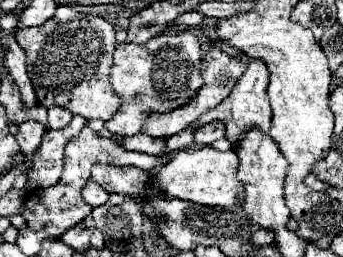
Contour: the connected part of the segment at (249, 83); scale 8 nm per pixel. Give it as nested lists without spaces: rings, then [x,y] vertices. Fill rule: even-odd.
[[[249,61],[247,71],[241,75],[241,79],[237,79],[237,83],[233,85],[233,91],[217,107],[205,111],[205,115],[197,119],[197,125],[205,125],[213,119],[221,119],[227,127],[227,139],[231,143],[241,139],[241,135],[251,127],[259,127],[261,131],[267,133],[271,127],[271,107],[269,107],[269,97],[267,97],[267,85],[269,85],[269,71],[265,63]]]

